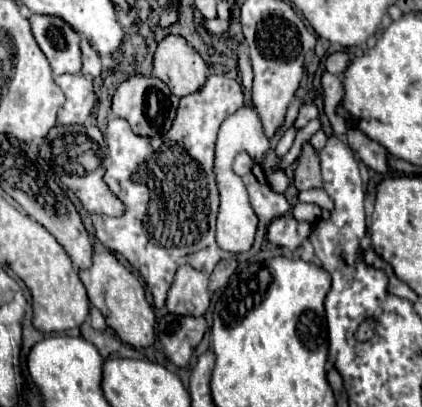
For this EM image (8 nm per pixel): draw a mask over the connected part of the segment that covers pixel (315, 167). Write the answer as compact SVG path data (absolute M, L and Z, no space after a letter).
M311 144L303 146L299 166L295 170L295 186L299 190L323 188L323 180L321 180L321 172L319 172L319 156L311 148Z

